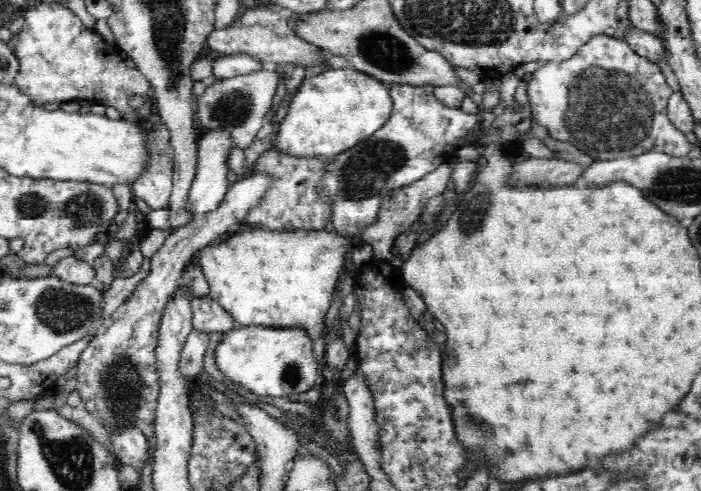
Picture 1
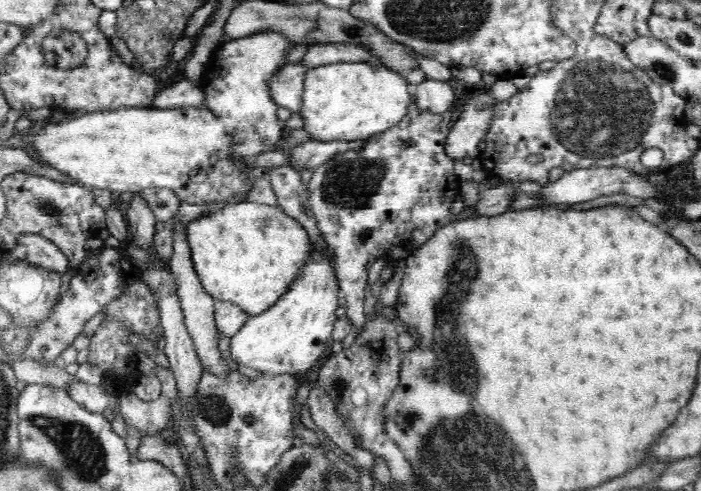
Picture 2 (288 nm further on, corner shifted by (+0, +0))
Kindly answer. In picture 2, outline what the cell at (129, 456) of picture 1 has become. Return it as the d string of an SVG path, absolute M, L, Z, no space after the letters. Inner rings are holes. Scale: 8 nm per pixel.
M74 378L74 384L70 386L70 398L74 398L84 410L100 414L100 416L104 416L106 410L114 412L114 408L120 402L120 398L106 394L106 390L102 386L84 384L78 378Z

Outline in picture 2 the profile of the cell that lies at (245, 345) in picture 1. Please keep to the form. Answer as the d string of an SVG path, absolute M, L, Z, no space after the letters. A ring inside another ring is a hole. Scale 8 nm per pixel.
M314 250L314 260L306 266L304 278L294 282L294 288L266 314L248 318L248 322L230 338L230 356L234 362L254 368L260 376L292 376L302 380L312 364L330 350L340 298L340 284L332 260L328 262L320 250Z

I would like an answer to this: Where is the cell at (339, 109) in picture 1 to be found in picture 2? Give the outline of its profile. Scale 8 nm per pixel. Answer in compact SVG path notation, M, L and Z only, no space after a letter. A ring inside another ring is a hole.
M358 62L358 64L334 64L334 66L318 66L318 70L308 70L304 78L304 94L302 94L302 110L298 112L304 120L304 130L312 136L312 142L368 142L372 136L382 134L408 114L410 106L410 82L400 74L388 70L380 62Z

